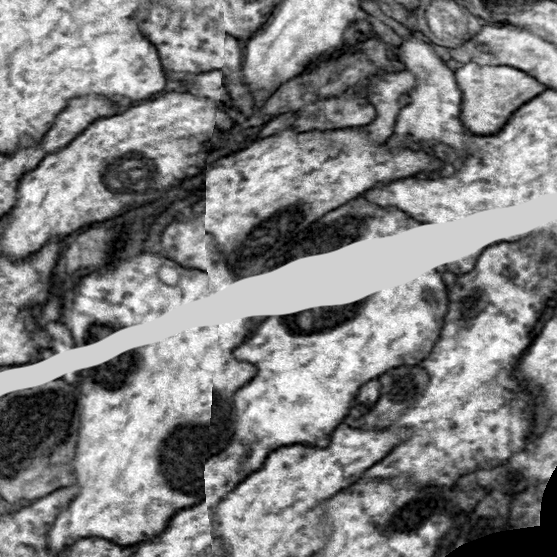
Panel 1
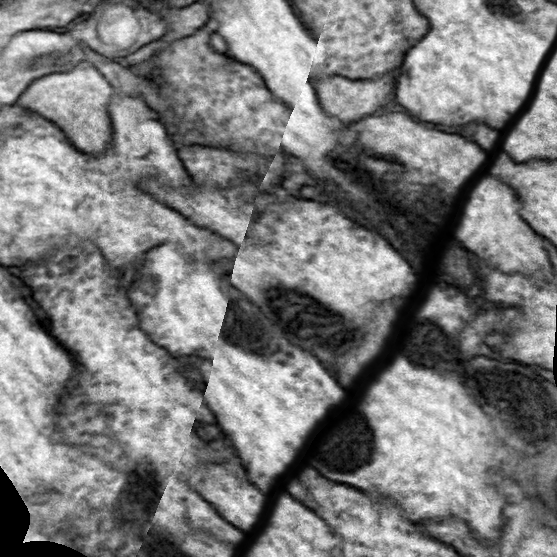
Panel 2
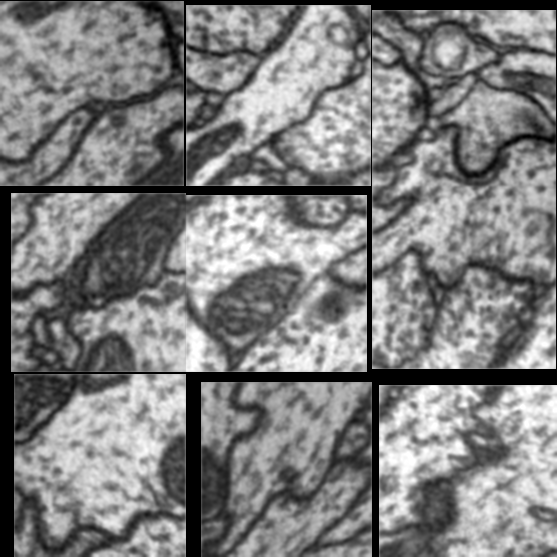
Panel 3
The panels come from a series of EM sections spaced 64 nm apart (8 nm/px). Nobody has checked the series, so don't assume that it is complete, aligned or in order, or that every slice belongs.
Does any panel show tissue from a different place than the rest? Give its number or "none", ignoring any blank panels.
none

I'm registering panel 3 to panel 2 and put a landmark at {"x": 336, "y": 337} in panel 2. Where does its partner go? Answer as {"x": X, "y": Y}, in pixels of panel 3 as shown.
{"x": 234, "y": 313}

